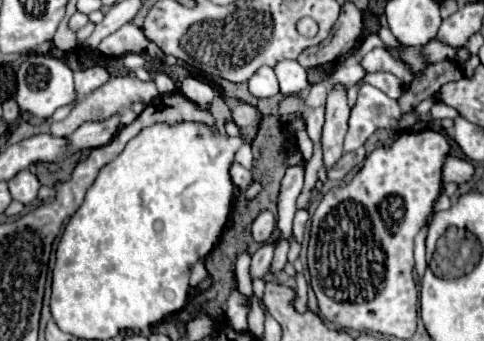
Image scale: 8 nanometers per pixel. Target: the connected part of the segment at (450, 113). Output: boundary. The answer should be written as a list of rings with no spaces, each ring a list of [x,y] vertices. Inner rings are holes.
[[[444,102],[434,104],[434,106],[432,106],[432,110],[430,110],[430,114],[432,114],[432,118],[434,118],[434,120],[442,120],[442,118],[456,118],[456,116],[460,116],[454,108],[446,106]]]

